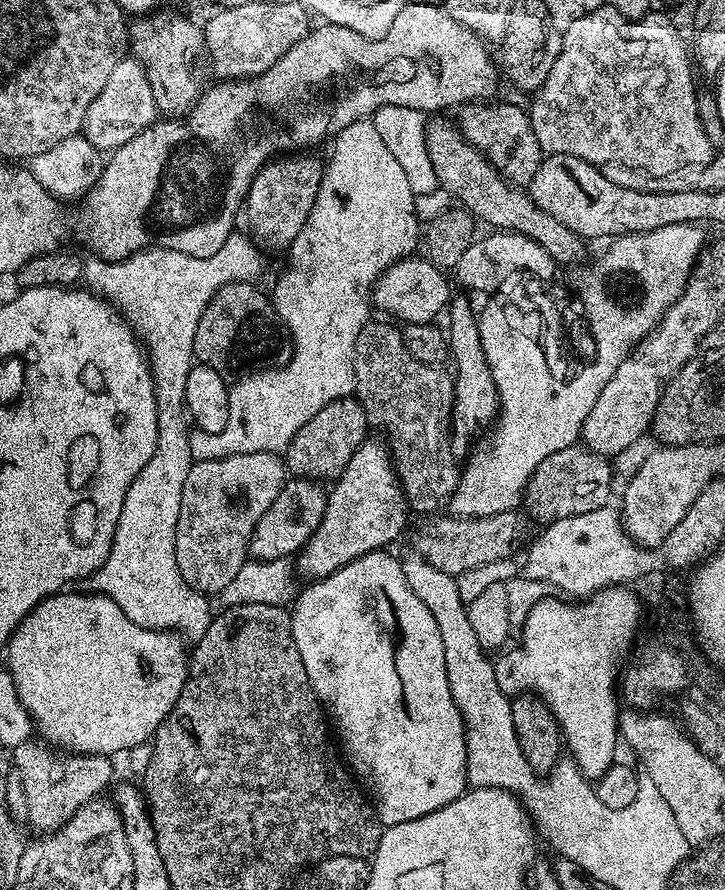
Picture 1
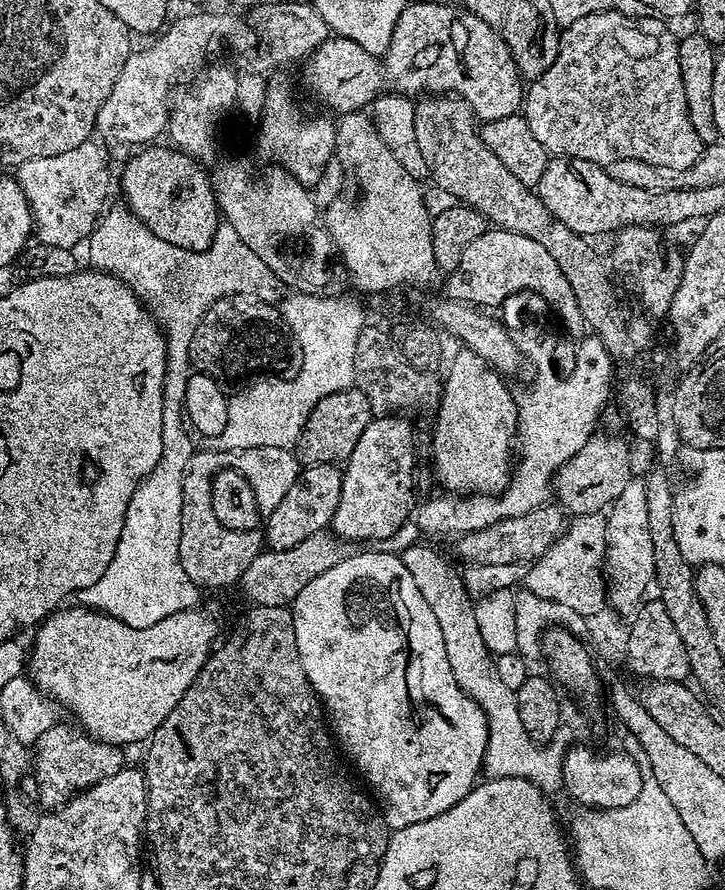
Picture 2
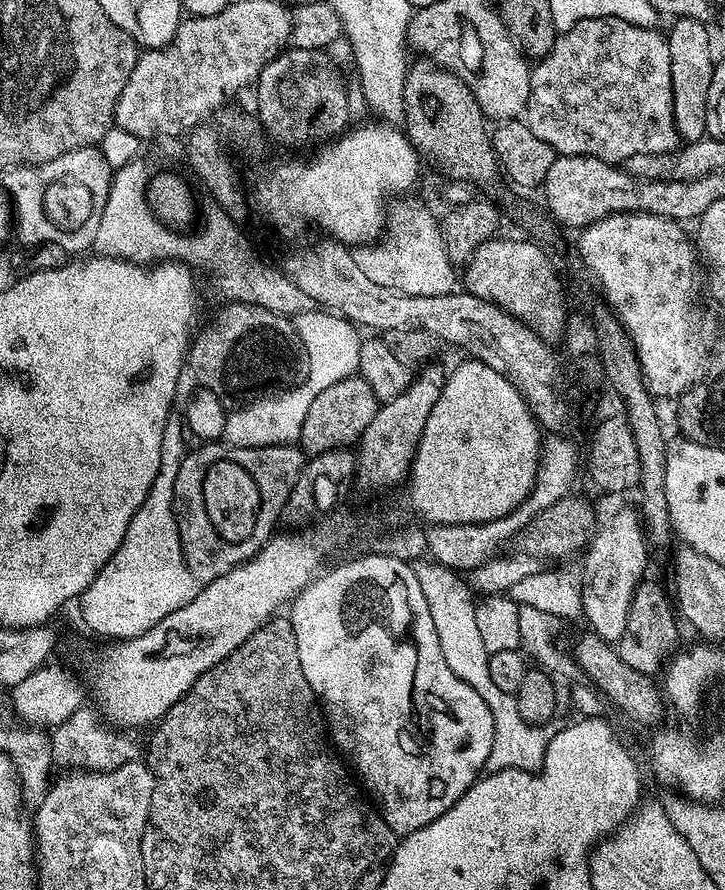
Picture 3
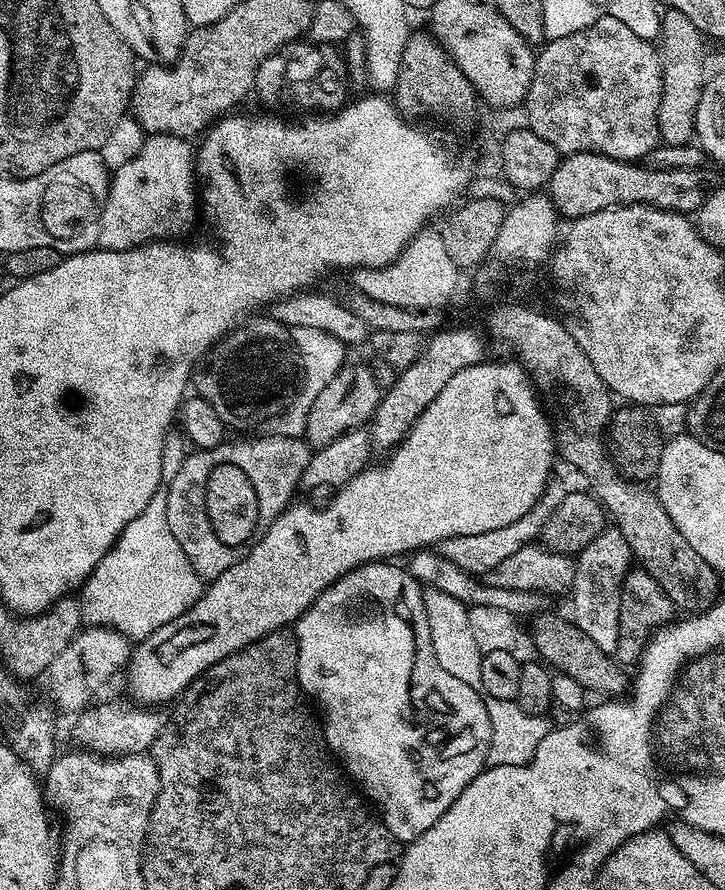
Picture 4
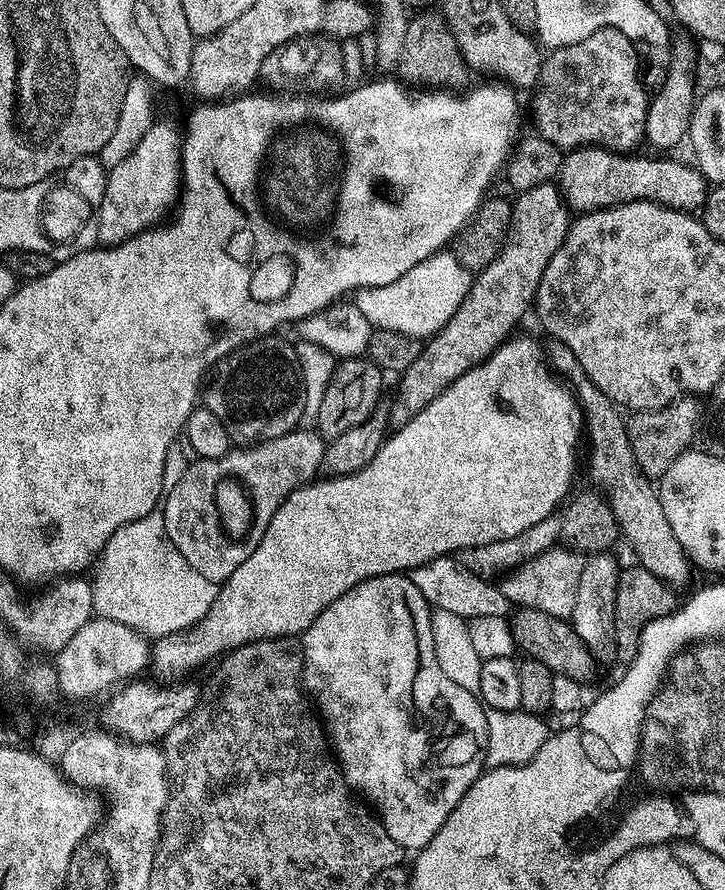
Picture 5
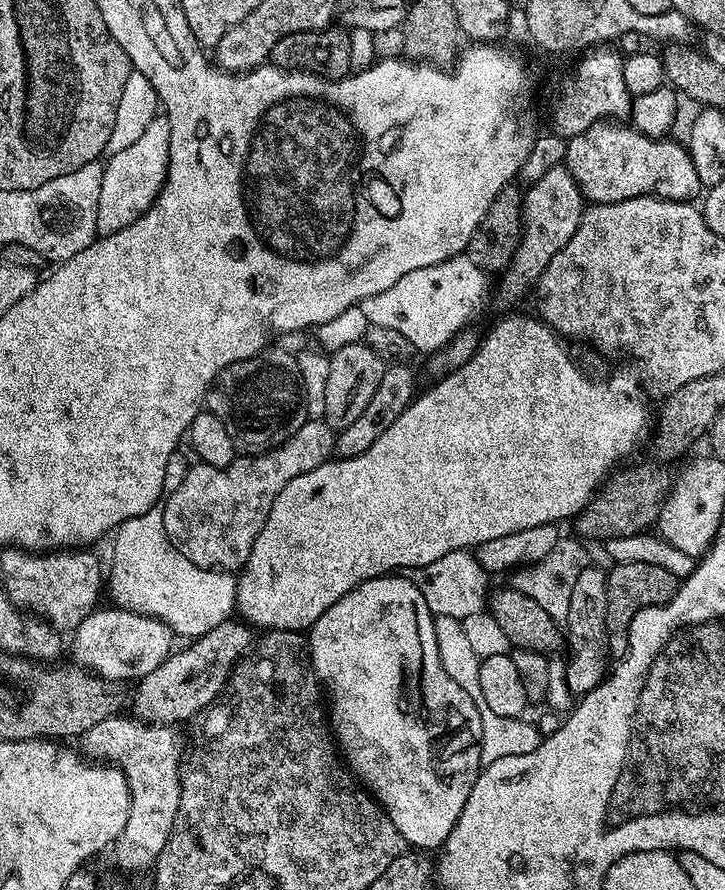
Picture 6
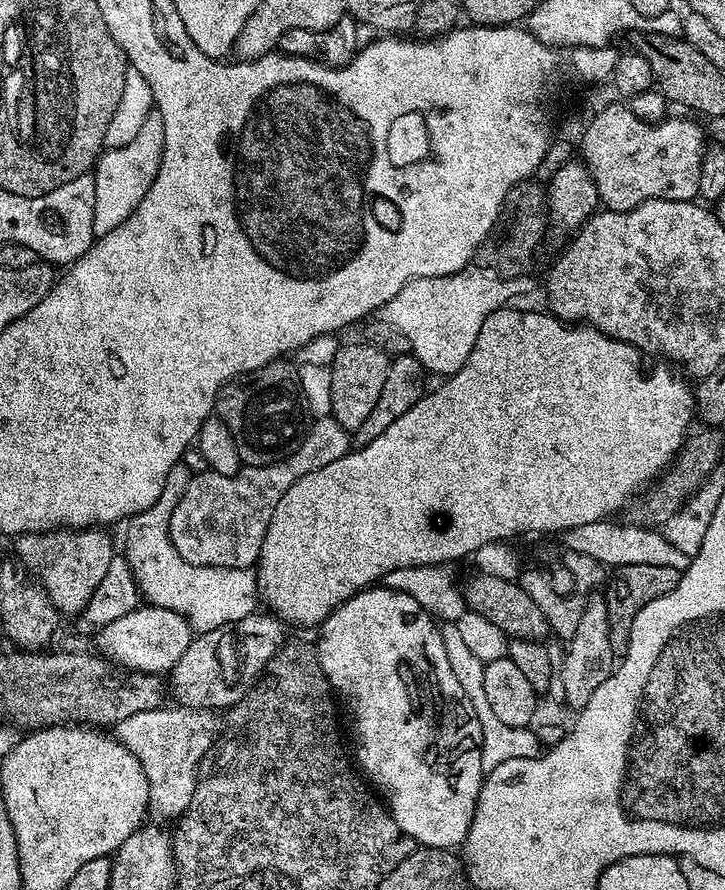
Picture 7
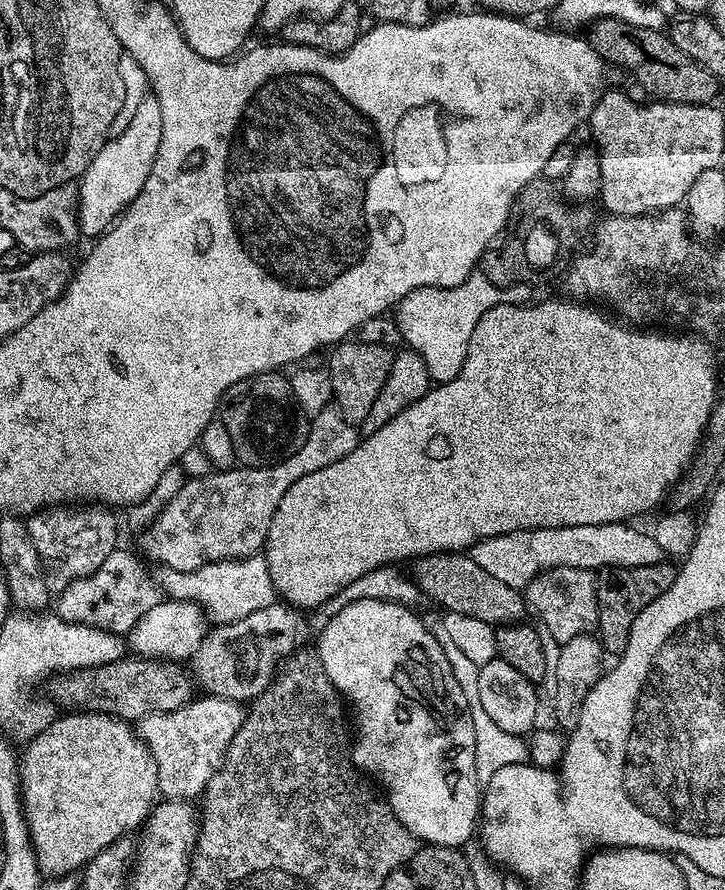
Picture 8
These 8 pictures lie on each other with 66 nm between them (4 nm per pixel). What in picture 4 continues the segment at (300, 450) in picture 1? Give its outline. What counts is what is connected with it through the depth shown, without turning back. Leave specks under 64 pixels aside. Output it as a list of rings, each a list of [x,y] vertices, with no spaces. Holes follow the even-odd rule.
[[[345,363],[339,372],[327,382],[326,388],[318,394],[308,409],[308,421],[304,424],[303,439],[309,445],[323,446],[334,442],[342,434],[367,425],[371,421],[376,407],[380,405],[382,387],[376,376],[364,364]]]

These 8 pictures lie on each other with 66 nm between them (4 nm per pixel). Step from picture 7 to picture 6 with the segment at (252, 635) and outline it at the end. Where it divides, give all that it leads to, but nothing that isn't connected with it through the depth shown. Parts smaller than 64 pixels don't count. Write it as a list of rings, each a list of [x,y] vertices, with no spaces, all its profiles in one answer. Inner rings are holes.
[[[229,618],[208,633],[195,637],[189,643],[192,644],[189,648],[184,648],[181,652],[180,649],[173,651],[172,655],[162,662],[162,666],[139,677],[137,684],[140,685],[136,688],[136,696],[134,692],[131,711],[147,723],[165,722],[170,726],[178,723],[178,720],[188,720],[196,715],[199,717],[220,699],[228,687],[228,681],[232,679],[233,668],[253,647],[251,631],[253,632],[253,629],[247,623]]]

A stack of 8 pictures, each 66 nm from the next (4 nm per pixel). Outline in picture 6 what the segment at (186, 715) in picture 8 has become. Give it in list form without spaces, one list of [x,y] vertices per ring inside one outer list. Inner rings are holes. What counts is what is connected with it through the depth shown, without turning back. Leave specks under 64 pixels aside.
[[[117,714],[97,722],[82,737],[83,751],[89,757],[103,758],[115,764],[128,780],[132,799],[130,814],[114,845],[117,862],[128,868],[151,869],[162,854],[174,826],[180,801],[180,769],[186,752],[176,730],[164,722],[150,724],[128,714]]]

